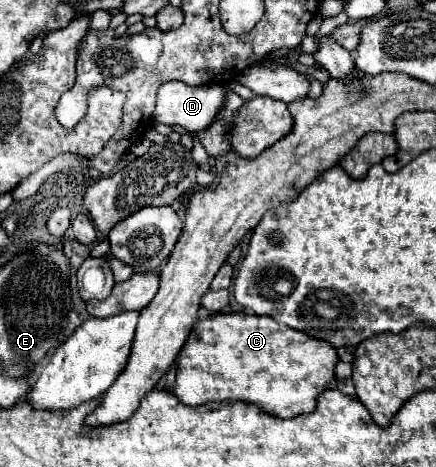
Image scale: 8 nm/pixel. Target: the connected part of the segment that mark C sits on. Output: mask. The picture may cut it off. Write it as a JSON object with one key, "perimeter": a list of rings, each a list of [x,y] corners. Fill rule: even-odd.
{"perimeter":[[[217,312],[207,316],[205,320],[197,320],[185,346],[181,348],[175,360],[177,380],[173,386],[173,394],[187,406],[243,400],[253,402],[279,418],[293,418],[315,408],[317,396],[335,380],[333,368],[337,360],[337,350],[329,342],[301,334],[285,324],[275,322],[269,316],[257,316],[253,312]]]}

